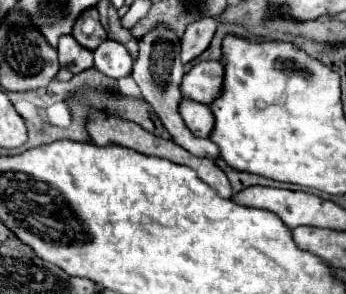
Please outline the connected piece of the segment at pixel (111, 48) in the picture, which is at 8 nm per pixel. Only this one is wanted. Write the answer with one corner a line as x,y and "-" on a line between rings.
106,39
94,51
94,67
112,79
122,79
132,73
132,55
122,43

